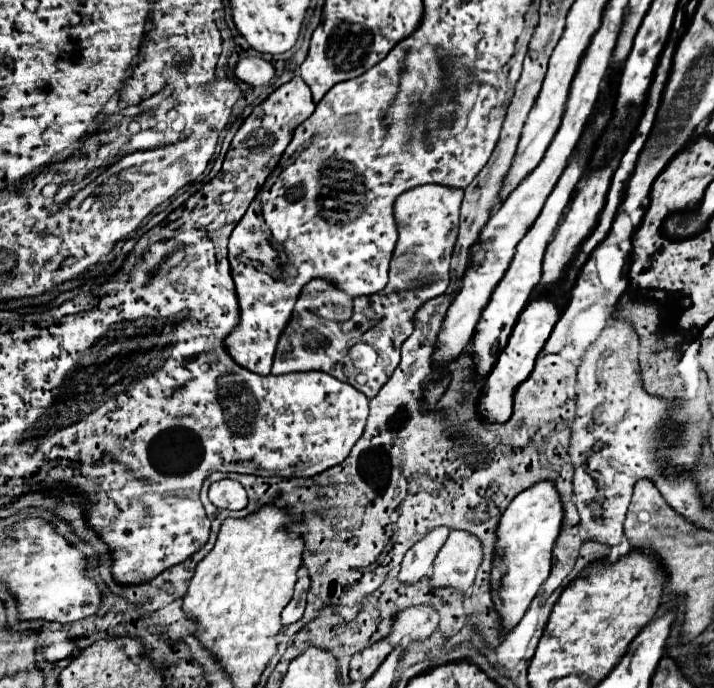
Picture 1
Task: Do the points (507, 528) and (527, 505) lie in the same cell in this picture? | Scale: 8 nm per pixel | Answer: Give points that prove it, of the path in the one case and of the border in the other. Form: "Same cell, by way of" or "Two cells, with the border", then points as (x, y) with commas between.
Same cell, by way of (519, 519)

